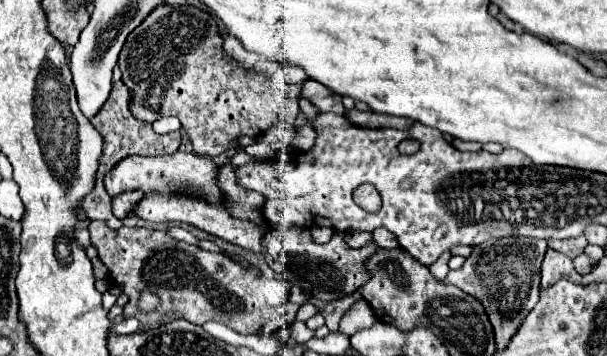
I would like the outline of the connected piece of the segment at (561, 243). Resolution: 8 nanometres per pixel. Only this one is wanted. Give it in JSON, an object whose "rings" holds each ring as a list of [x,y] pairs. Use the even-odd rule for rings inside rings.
{"rings":[[[584,236],[568,238],[568,240],[550,240],[550,242],[548,242],[550,248],[554,248],[554,250],[558,250],[558,252],[570,256],[570,258],[576,258],[578,254],[582,254],[584,248],[586,248],[586,244],[588,244],[588,242],[586,242]]]}

